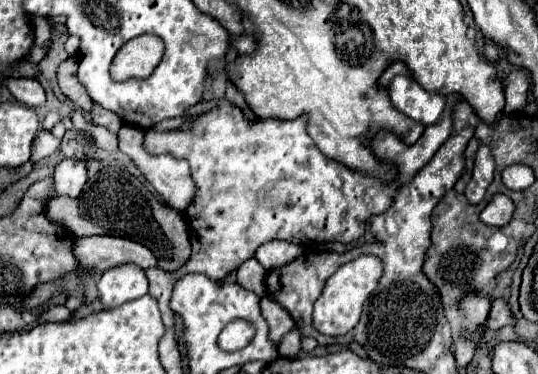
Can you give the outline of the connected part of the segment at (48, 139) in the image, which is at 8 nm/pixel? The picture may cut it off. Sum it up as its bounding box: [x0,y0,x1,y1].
[31,131,61,162]

